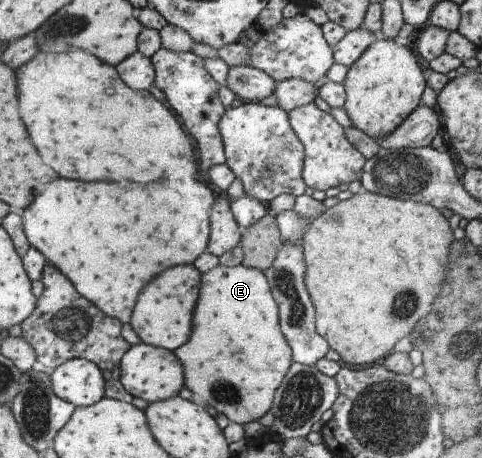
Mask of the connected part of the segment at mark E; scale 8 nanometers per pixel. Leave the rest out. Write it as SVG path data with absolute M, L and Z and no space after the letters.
M240 263L231 267L219 264L203 273L189 340L174 353L184 368L184 385L204 398L219 414L225 414L231 423L249 424L272 410L275 391L294 360L291 347L281 332L278 304L264 271Z

